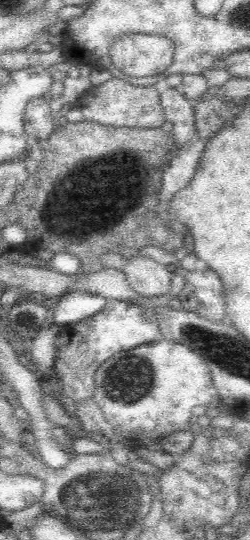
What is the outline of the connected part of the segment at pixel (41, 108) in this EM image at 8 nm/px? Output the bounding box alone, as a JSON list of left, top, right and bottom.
[24,97,55,140]

